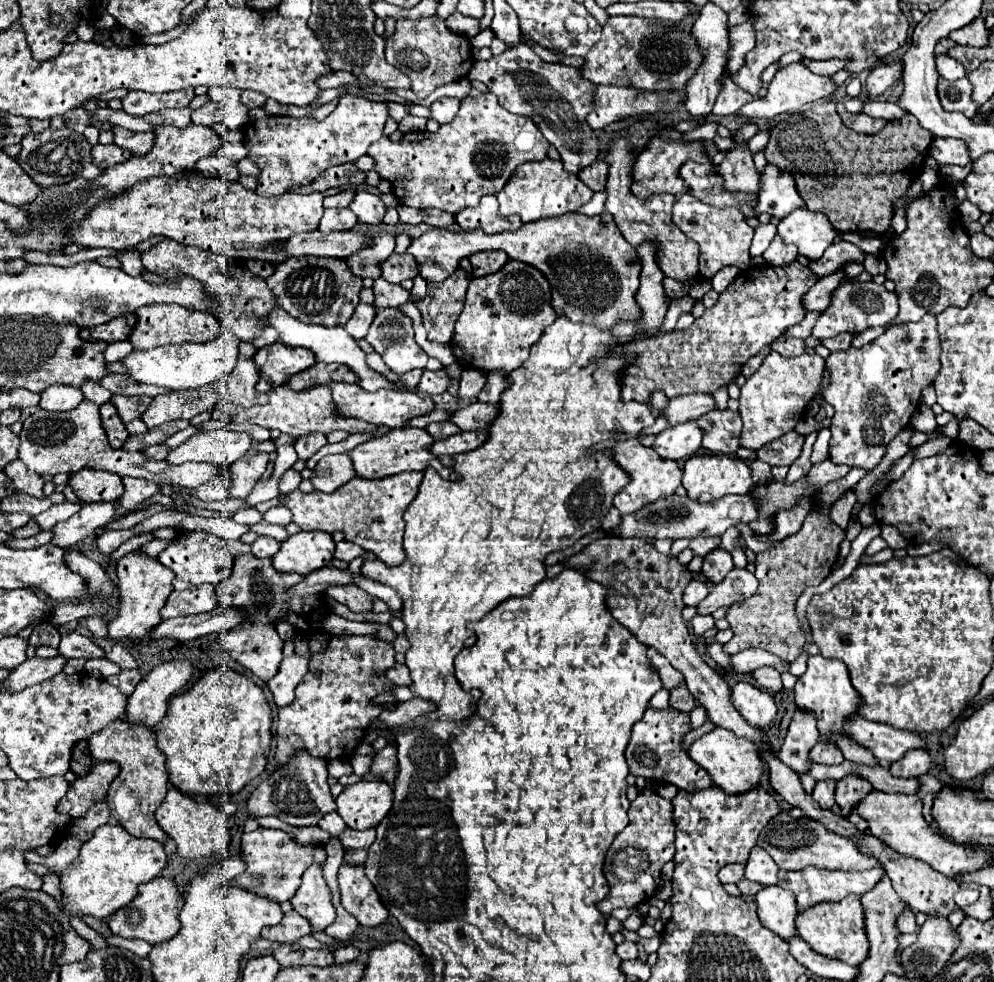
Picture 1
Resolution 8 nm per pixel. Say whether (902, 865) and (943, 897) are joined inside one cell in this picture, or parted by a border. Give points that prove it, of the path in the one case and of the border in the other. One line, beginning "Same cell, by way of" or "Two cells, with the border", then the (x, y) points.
Same cell, by way of (926, 880)

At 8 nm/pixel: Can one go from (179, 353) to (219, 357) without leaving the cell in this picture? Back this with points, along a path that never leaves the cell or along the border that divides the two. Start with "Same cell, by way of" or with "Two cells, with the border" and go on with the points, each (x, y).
Same cell, by way of (188, 347)

